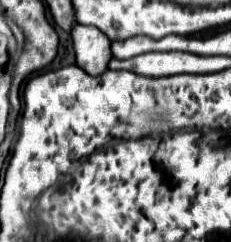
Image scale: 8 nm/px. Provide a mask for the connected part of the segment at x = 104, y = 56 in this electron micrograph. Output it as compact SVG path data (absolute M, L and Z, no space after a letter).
M78 24L72 30L72 40L76 50L76 66L80 66L90 76L108 70L108 60L112 60L110 40L98 28Z

